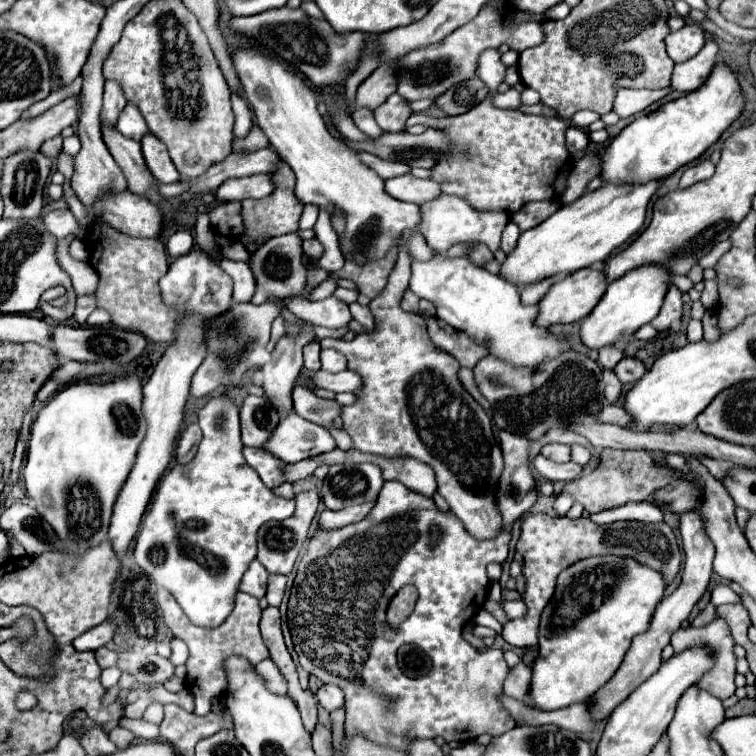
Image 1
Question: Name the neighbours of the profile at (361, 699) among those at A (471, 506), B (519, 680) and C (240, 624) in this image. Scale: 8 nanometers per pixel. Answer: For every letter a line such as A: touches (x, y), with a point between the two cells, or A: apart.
A: touches (496, 503)
B: touches (505, 678)
C: apart

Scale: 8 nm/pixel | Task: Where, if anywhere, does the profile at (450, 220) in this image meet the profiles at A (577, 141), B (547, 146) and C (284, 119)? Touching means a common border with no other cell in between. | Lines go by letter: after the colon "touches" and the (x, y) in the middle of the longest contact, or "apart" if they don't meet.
A: apart
B: touches (475, 207)
C: touches (422, 234)

